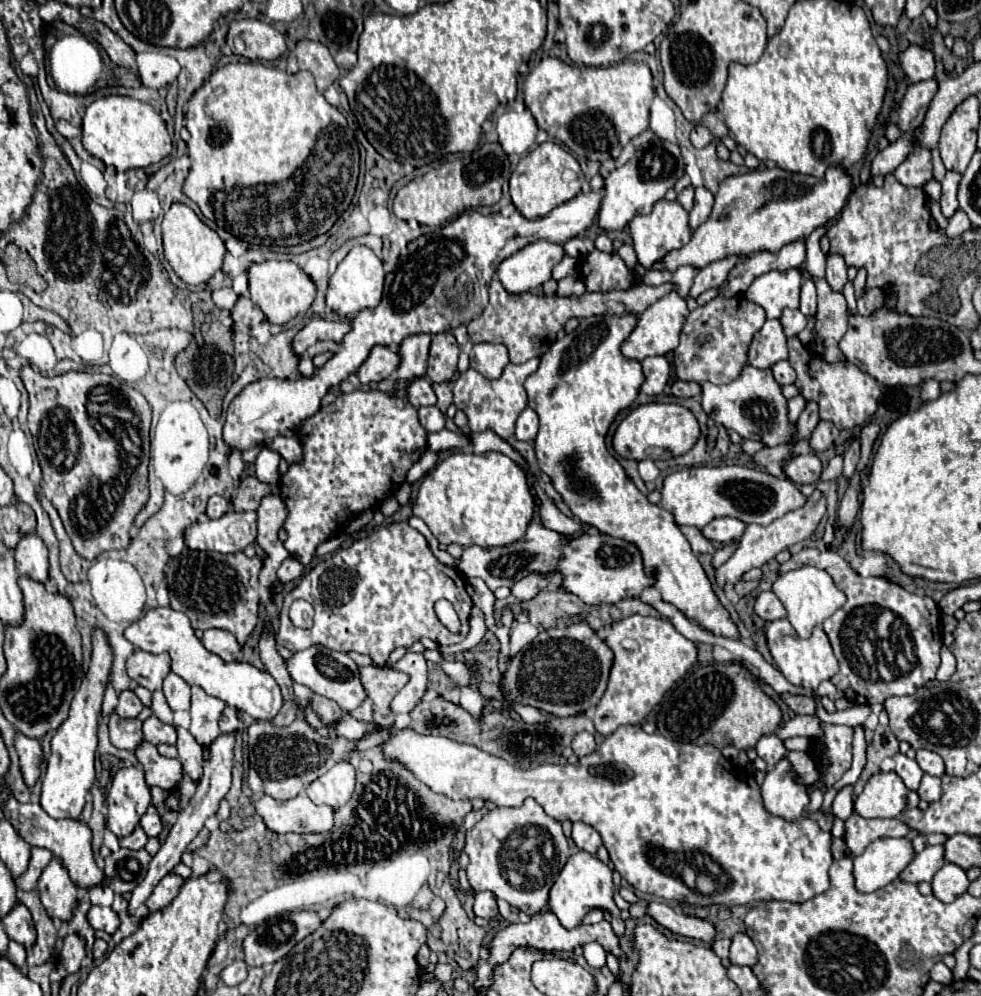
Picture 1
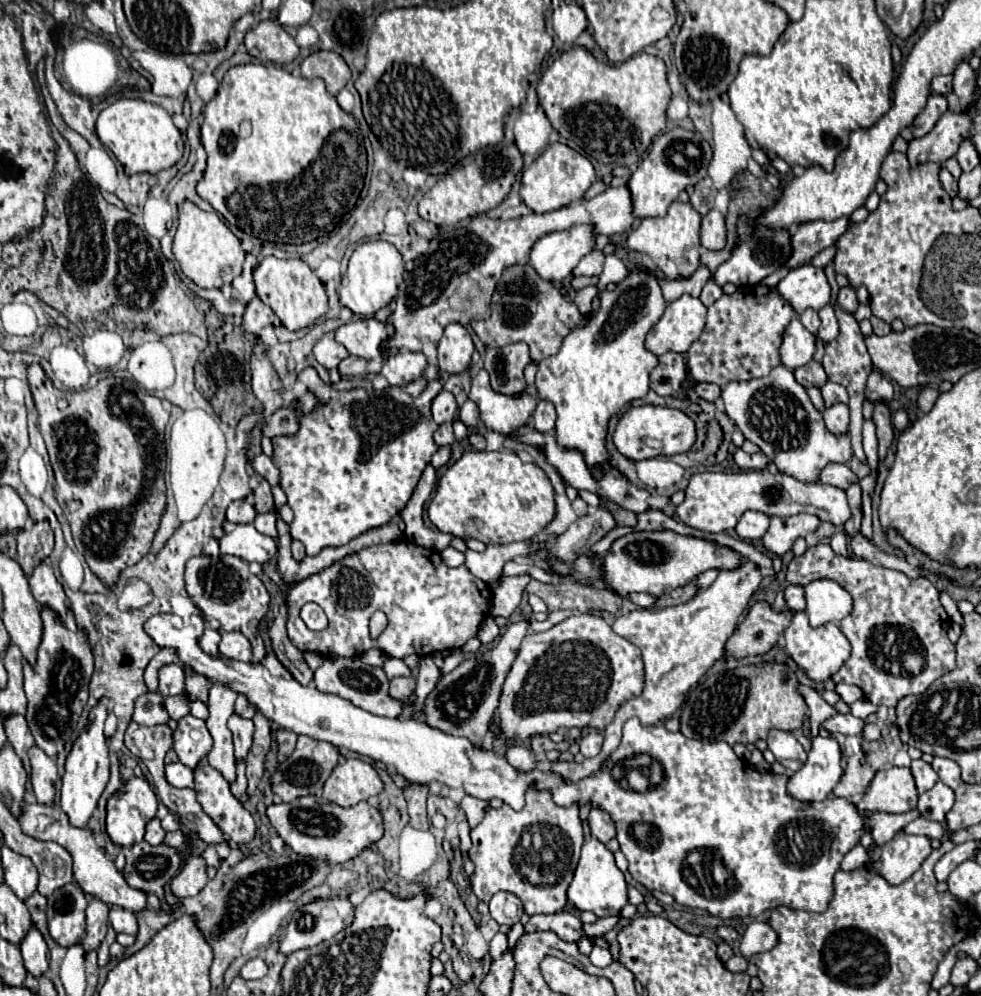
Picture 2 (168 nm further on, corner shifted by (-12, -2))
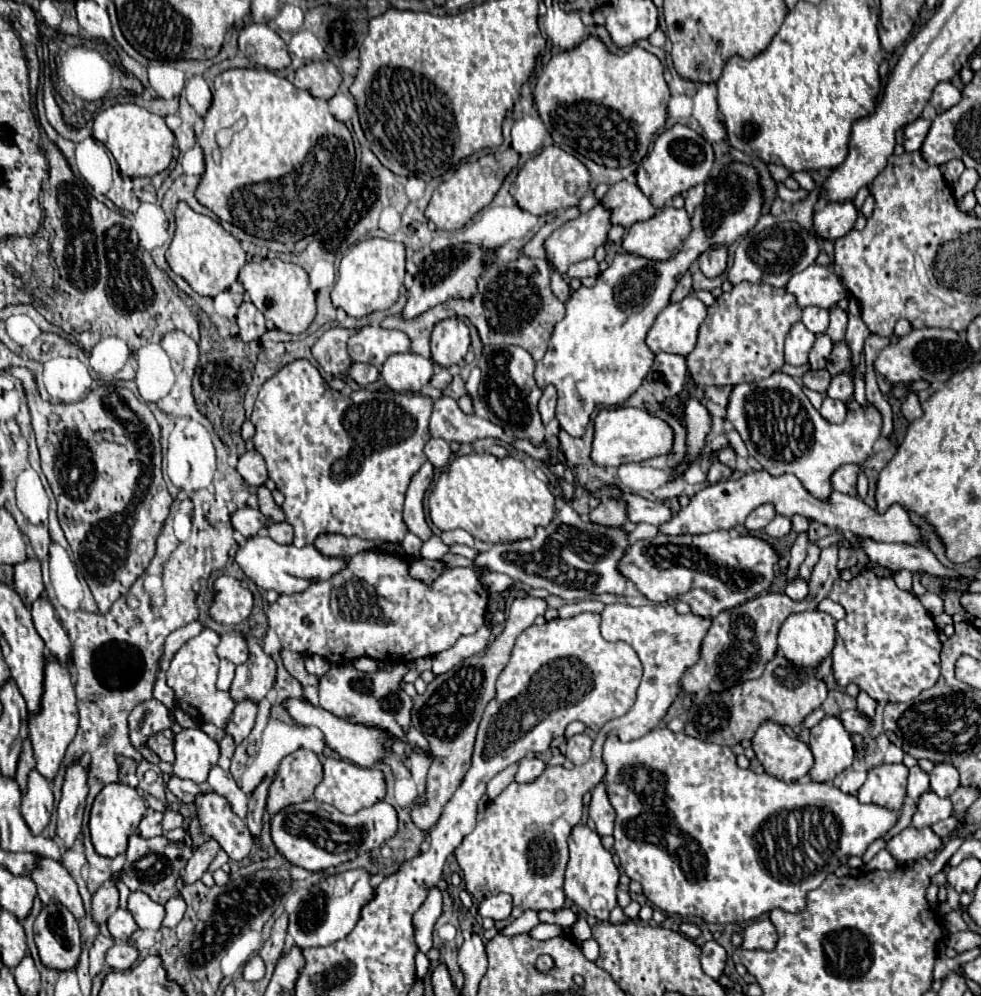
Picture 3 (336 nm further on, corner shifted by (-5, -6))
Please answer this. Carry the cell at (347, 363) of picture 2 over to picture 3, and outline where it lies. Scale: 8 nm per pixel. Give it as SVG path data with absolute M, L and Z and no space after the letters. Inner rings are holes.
M353 363L349 369L349 377L363 387L375 383L379 379L379 375L381 375L381 371L373 365L367 365L367 363Z

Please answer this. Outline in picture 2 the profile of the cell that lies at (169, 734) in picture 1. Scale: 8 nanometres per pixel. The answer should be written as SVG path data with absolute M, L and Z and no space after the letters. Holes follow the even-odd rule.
M186 715L178 721L174 729L174 751L180 761L188 767L196 767L200 759L204 759L212 747L212 735L206 729L202 719Z

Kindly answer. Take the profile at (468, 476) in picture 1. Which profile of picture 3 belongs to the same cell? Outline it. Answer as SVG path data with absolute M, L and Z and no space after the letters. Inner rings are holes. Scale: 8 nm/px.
M491 453L461 455L439 475L429 495L431 521L441 529L465 529L485 543L511 543L529 539L537 527L547 527L555 515L555 497L547 483L537 479L519 459L499 459Z

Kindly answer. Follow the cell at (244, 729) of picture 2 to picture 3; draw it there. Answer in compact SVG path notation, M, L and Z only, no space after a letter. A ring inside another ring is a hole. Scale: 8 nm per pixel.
M243 699L241 703L237 703L225 729L229 735L233 735L235 743L241 743L251 733L255 725L255 715L257 715L257 703L253 703L251 699Z

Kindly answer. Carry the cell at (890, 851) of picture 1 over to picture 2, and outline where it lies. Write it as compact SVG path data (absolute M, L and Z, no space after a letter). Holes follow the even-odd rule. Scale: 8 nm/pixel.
M896 833L886 845L880 847L880 855L872 861L872 869L888 883L900 885L904 879L912 877L924 859L930 855L932 845L930 839L924 835L908 835Z

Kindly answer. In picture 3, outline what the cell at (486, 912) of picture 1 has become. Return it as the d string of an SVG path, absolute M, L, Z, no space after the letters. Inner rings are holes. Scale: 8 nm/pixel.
M499 893L499 895L487 897L479 905L481 917L489 917L489 919L493 919L497 923L505 921L511 915L511 909L513 909L513 903L511 903L511 895L507 895L507 893Z

